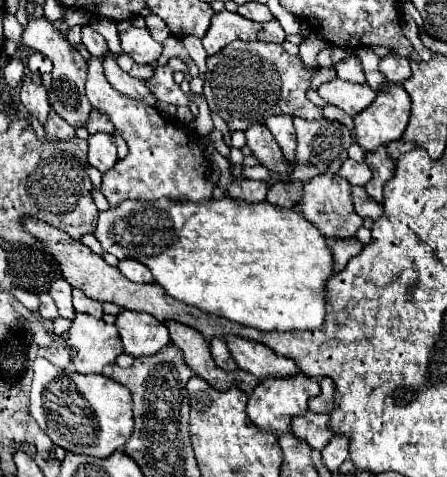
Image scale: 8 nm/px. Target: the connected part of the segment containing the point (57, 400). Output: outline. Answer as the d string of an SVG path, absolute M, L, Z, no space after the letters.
M46 358L34 360L34 382L30 390L30 416L38 422L38 426L50 436L50 440L74 454L88 454L106 458L116 450L124 450L124 444L132 436L134 430L134 416L132 416L132 396L126 386L106 378L102 374L66 374L50 364Z

